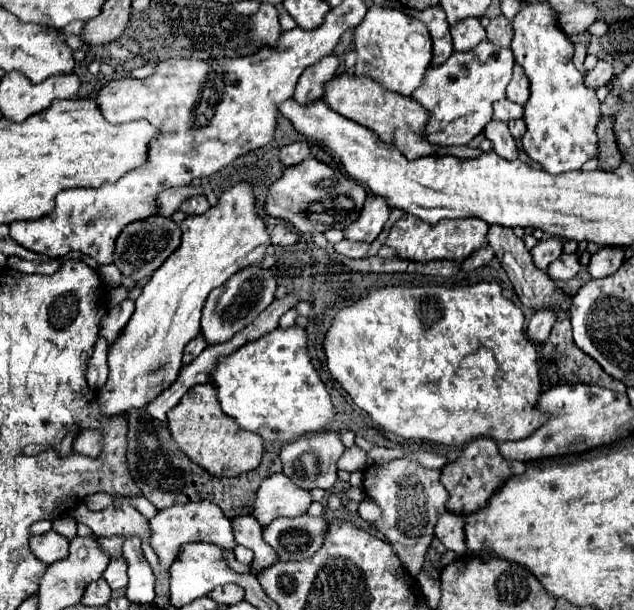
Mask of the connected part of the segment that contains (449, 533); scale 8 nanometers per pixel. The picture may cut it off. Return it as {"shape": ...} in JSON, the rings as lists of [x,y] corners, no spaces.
{"shape":[[[445,512],[437,526],[435,526],[437,538],[445,544],[447,550],[455,552],[457,556],[467,554],[467,542],[465,542],[465,520],[459,514]]]}

